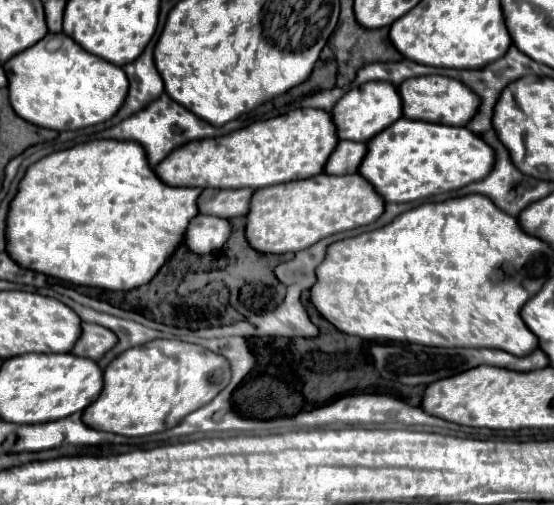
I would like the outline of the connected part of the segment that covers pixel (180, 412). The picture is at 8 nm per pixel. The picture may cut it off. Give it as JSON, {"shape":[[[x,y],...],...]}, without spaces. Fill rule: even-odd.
{"shape":[[[152,340],[138,348],[122,352],[104,370],[104,390],[94,406],[84,410],[84,422],[96,430],[114,432],[120,436],[148,436],[154,432],[164,432],[176,426],[190,412],[202,408],[218,396],[230,382],[230,364],[222,354],[216,354],[204,346],[182,342],[182,340]]]}

